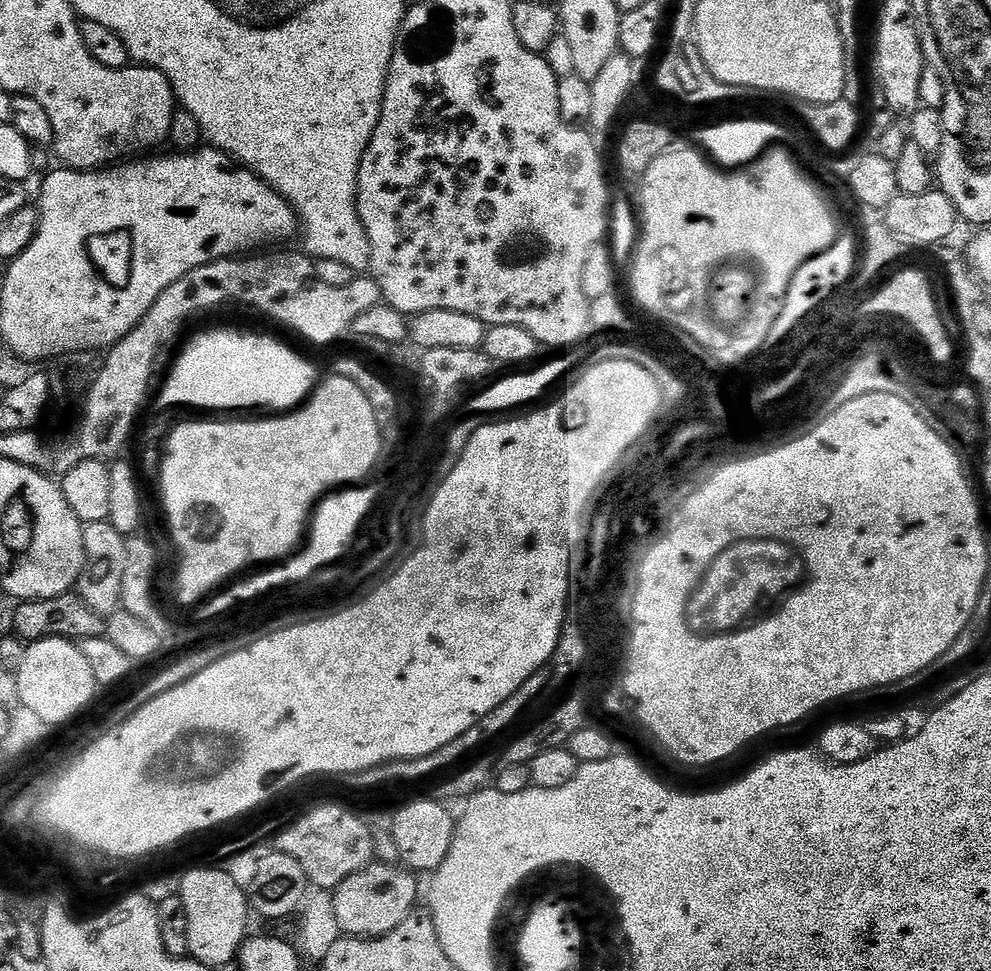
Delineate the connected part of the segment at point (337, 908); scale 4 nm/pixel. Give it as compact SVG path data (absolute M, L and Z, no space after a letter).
M377 864L350 874L334 889L332 897L335 917L341 933L345 936L385 936L407 916L413 915L416 904L416 880L411 871L394 865Z

